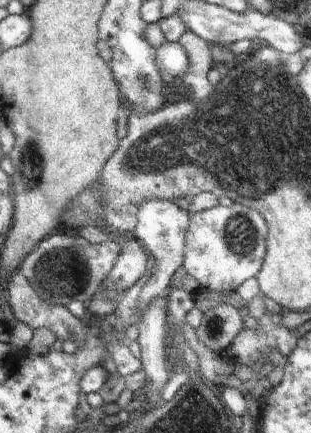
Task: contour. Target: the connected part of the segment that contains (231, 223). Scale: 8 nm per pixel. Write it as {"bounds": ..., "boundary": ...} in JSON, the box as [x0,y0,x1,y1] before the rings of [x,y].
{"bounds":[182,202,267,292],"boundary":[[[234,202],[225,207],[218,204],[206,211],[190,213],[182,266],[205,291],[236,292],[243,281],[256,277],[261,269],[266,255],[267,235],[267,221],[247,205]]]}

